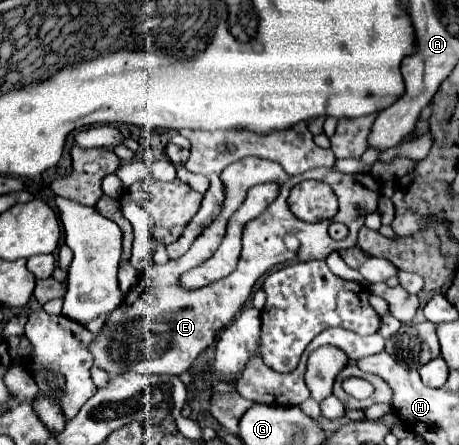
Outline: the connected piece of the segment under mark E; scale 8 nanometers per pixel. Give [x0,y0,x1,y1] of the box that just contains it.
[90,157,382,375]

